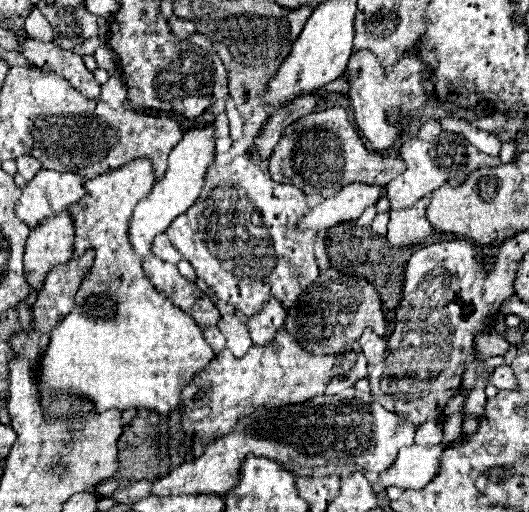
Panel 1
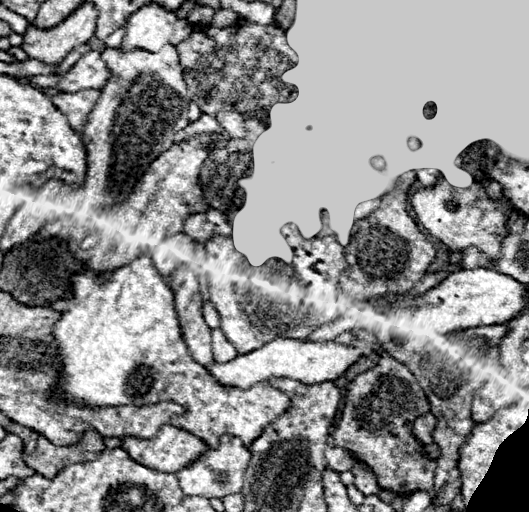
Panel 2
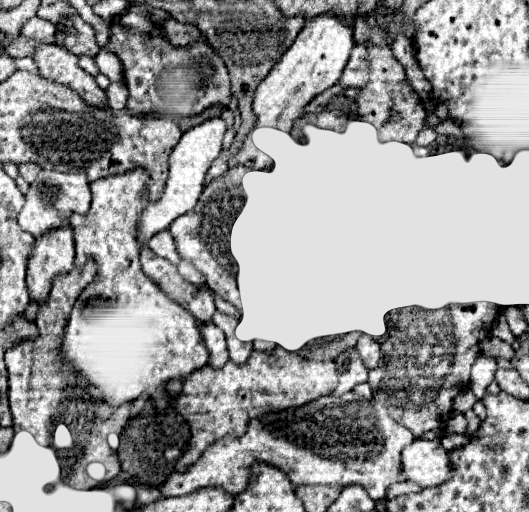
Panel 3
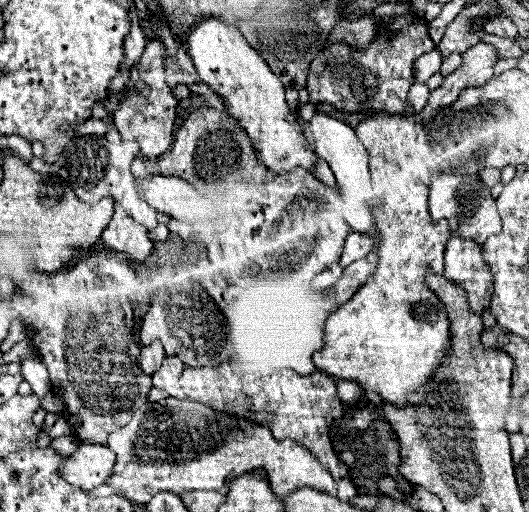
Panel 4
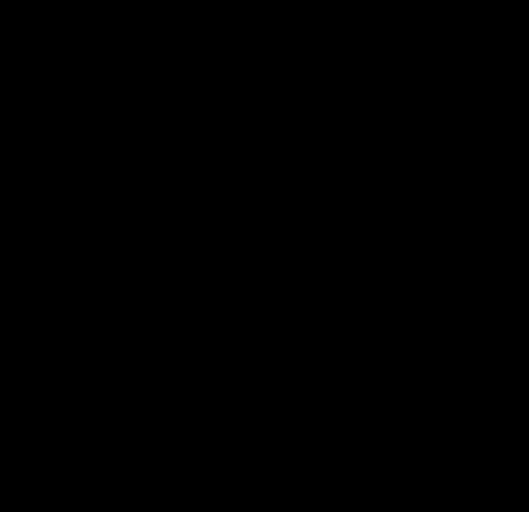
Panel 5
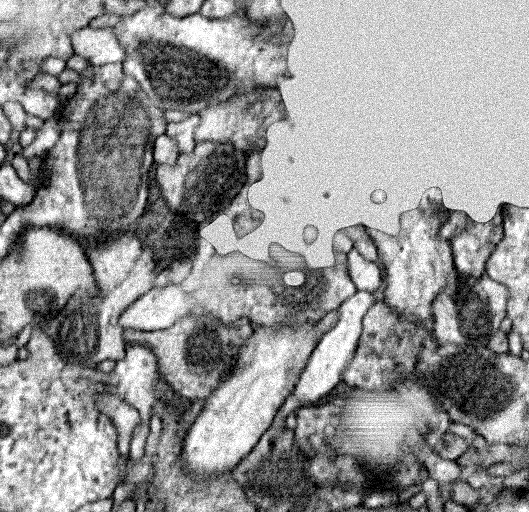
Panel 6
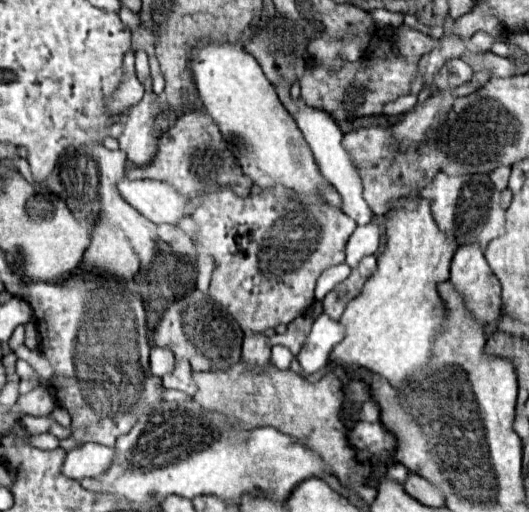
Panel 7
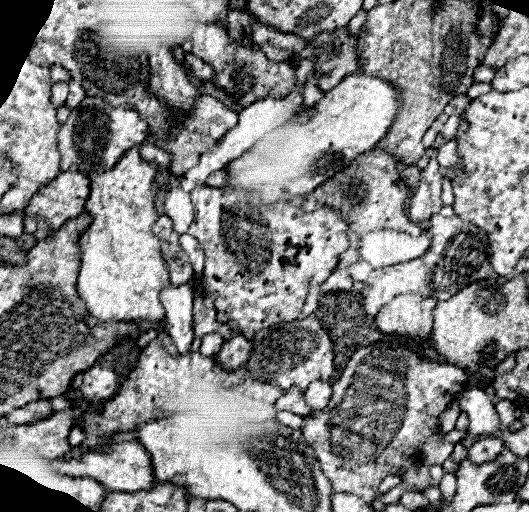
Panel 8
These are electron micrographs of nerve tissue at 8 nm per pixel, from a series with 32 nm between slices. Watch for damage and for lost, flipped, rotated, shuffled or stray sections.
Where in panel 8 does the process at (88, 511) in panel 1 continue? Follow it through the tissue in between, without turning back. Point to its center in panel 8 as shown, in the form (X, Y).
(39, 411)

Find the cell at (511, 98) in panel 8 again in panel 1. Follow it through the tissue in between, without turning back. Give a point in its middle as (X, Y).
(477, 50)

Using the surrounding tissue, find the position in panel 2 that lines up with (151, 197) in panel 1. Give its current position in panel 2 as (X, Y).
(261, 382)

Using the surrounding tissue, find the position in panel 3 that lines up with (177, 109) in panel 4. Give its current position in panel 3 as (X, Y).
(360, 112)

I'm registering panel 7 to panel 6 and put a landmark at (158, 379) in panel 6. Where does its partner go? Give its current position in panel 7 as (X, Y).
(161, 130)

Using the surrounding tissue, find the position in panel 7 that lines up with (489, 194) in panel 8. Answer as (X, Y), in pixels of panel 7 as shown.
(80, 113)

